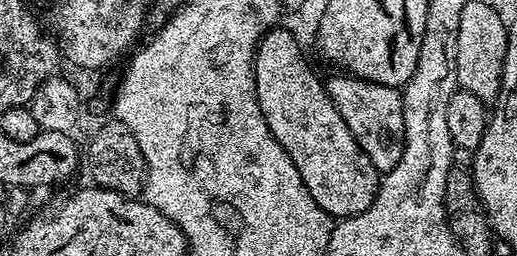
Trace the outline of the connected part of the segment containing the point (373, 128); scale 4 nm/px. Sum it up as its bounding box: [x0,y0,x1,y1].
[325,74,405,172]

